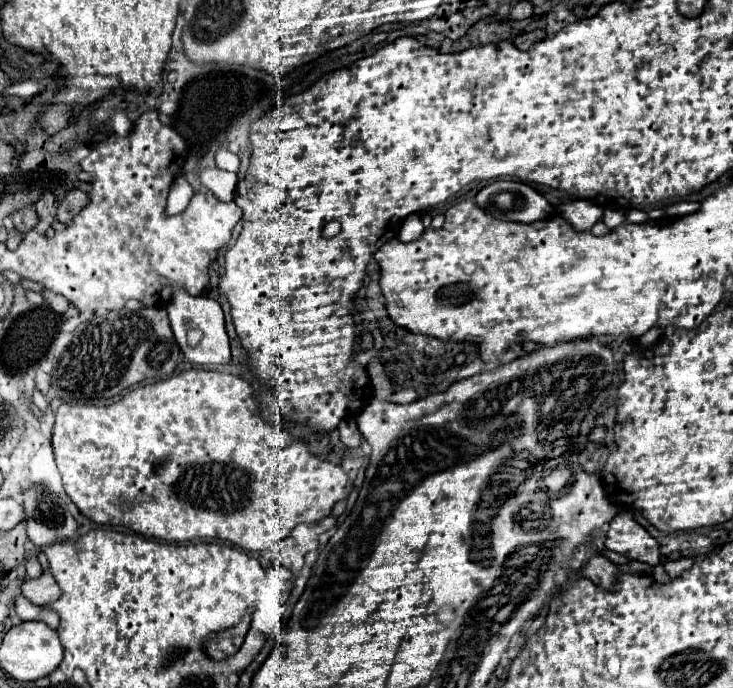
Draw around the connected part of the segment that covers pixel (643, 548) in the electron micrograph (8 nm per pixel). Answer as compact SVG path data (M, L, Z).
M618 512L612 518L604 546L648 566L656 566L660 562L658 542L634 520L632 512Z

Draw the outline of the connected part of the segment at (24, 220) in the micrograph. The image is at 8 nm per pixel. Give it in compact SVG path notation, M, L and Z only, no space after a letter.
M26 206L26 208L18 210L18 212L14 212L10 218L12 218L16 230L22 232L22 234L26 234L30 228L34 228L38 224L38 214L34 212L32 206Z

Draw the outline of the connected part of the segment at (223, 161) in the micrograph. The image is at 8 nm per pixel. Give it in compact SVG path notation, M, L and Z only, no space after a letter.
M220 148L216 152L216 166L222 168L222 170L228 170L228 172L234 172L236 174L238 168L240 168L240 158L236 154L232 154L230 150Z

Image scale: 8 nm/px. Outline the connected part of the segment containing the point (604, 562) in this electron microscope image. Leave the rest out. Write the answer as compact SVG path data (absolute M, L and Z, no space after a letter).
M596 554L596 556L592 556L582 568L580 568L580 574L584 576L584 578L590 578L594 584L598 584L598 586L602 586L602 588L612 588L614 586L614 574L616 574L616 566L608 560L608 558L604 558L604 556L600 556L600 554Z

